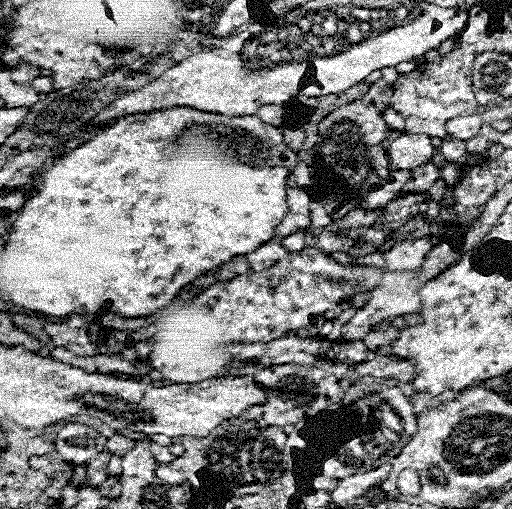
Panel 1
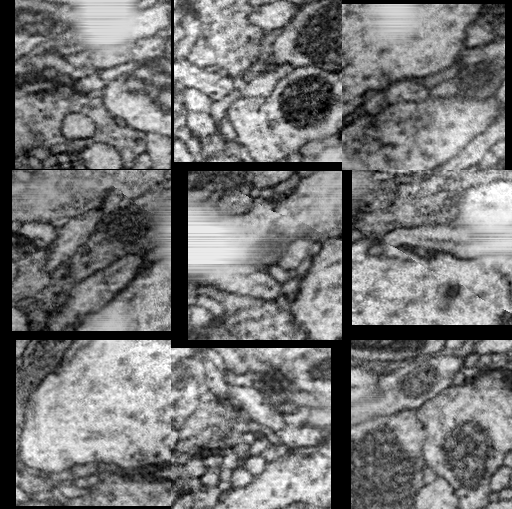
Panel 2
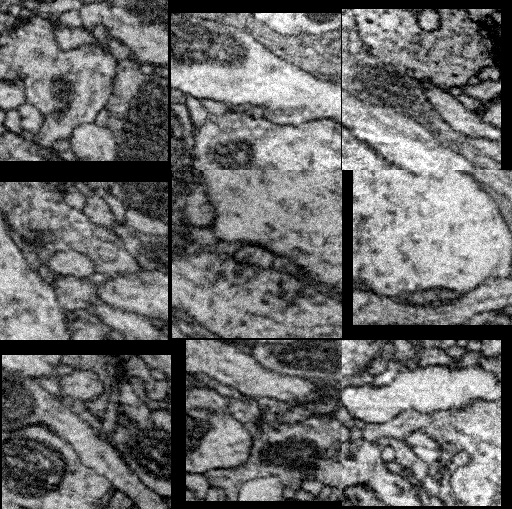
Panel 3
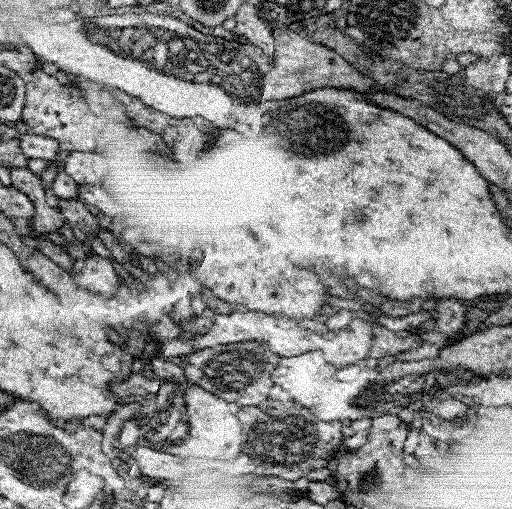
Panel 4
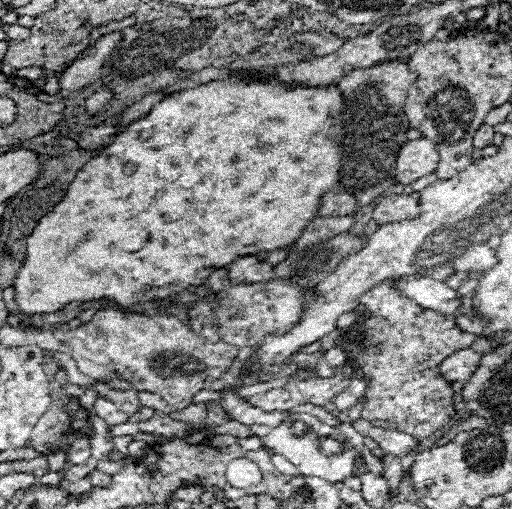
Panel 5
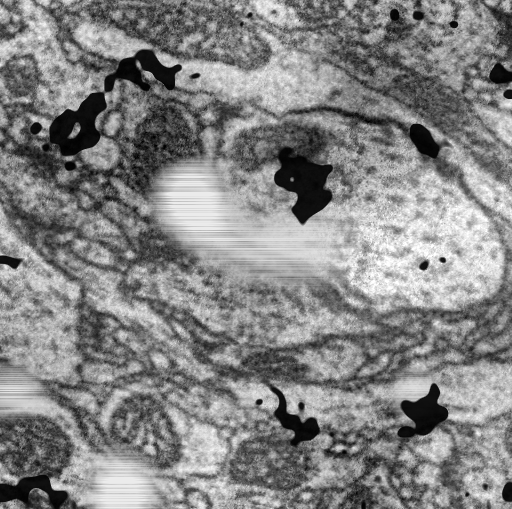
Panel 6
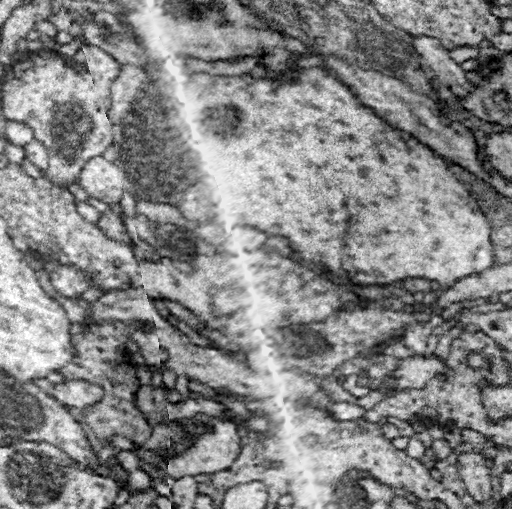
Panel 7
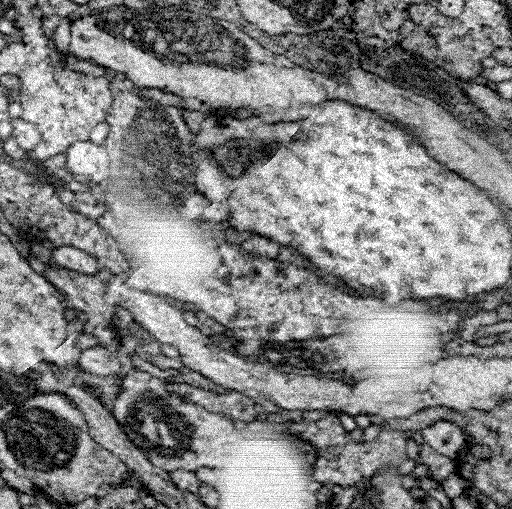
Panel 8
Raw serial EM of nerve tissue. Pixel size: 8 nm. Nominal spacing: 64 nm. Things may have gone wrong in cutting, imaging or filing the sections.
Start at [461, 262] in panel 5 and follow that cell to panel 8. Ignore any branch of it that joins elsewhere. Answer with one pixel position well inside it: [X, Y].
[69, 258]

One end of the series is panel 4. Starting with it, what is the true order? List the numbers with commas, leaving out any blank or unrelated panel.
4, 1, 6, 8, 3, 7, 2, 5

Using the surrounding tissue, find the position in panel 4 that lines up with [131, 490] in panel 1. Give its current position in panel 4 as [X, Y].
[395, 471]

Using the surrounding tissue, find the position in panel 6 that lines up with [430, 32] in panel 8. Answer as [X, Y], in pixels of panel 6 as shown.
[420, 41]

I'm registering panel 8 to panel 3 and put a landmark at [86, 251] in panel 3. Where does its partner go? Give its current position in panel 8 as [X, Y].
[79, 248]

